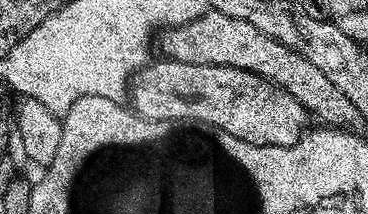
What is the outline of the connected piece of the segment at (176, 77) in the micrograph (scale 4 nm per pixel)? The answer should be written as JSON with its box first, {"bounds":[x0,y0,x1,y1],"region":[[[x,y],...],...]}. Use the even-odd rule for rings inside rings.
{"bounds":[128,60,308,146],"region":[[[154,60],[134,75],[128,87],[129,98],[134,105],[133,113],[140,117],[169,122],[202,122],[206,126],[215,126],[217,130],[222,130],[224,133],[231,133],[232,136],[239,137],[240,140],[248,141],[250,144],[295,146],[307,129],[308,111],[300,104],[300,100],[296,100],[296,96],[240,68]]]}

